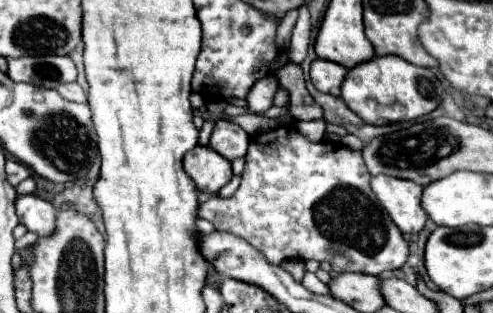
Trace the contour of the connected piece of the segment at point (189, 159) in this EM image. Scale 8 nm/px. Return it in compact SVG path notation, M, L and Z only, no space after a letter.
M196 145L184 157L184 169L200 191L218 193L232 179L232 163L210 145Z

